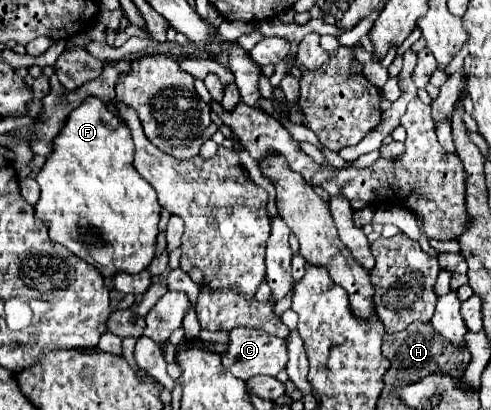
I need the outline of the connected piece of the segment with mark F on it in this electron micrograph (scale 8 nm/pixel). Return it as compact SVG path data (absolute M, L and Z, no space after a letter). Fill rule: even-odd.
M90 96L88 100L84 100L82 106L78 106L76 110L72 110L72 114L68 116L68 120L66 120L66 124L64 124L62 134L54 140L54 144L56 144L54 152L48 156L46 166L44 166L42 172L36 176L42 194L40 194L38 204L34 206L38 220L42 220L42 224L48 228L50 240L52 240L52 242L58 242L58 244L62 244L62 246L66 246L72 254L76 254L76 256L82 258L84 262L92 264L104 278L112 278L112 276L116 276L116 274L120 274L120 272L138 274L138 272L146 270L148 264L152 262L154 254L156 254L156 236L158 236L158 232L160 232L160 230L158 230L158 220L160 220L160 210L162 210L162 208L160 208L160 204L158 204L158 198L156 198L154 188L136 172L136 168L134 168L134 164L132 164L132 160L134 160L134 144L132 144L132 138L130 138L130 130L128 130L124 124L120 124L118 118L114 118L114 114L104 106L102 100Z

